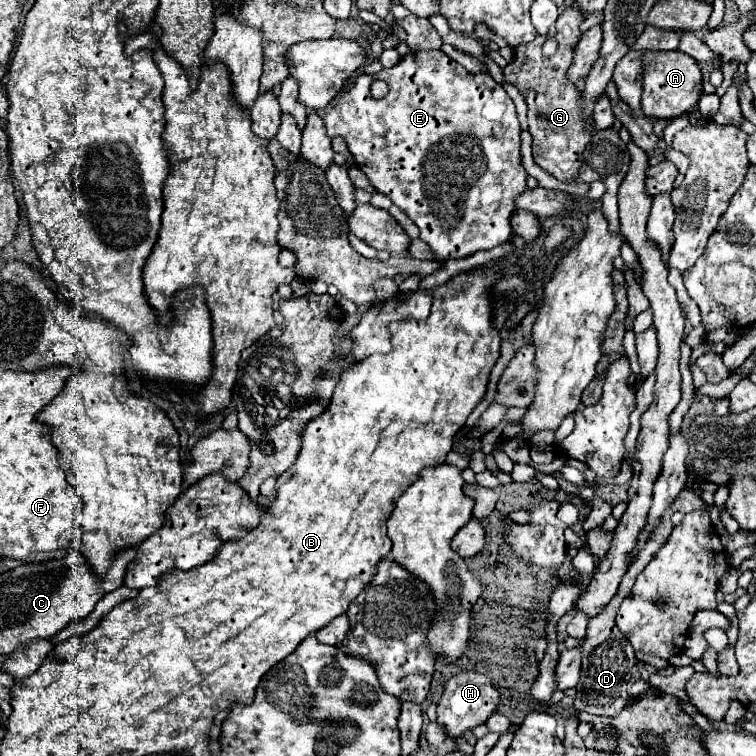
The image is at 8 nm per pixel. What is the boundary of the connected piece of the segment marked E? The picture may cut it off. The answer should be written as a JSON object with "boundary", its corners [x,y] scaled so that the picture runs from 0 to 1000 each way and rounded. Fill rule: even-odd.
{"boundary":[[[548,67],[548,70],[540,70],[537,75],[532,75],[526,86],[521,86],[516,91],[505,91],[497,99],[484,99],[484,97],[471,99],[466,112],[455,123],[447,126],[444,139],[426,152],[426,160],[429,160],[434,181],[452,181],[458,187],[460,200],[468,208],[468,216],[474,218],[476,226],[484,229],[484,234],[497,247],[497,253],[513,258],[519,263],[519,269],[526,271],[556,300],[556,316],[561,321],[566,321],[566,327],[574,335],[577,345],[611,343],[611,340],[619,340],[619,337],[624,337],[624,335],[630,335],[635,329],[651,329],[651,327],[656,327],[661,321],[669,321],[675,316],[675,311],[677,311],[675,284],[680,279],[680,263],[683,263],[683,258],[688,258],[696,250],[698,229],[693,226],[690,213],[688,213],[688,179],[685,179],[688,163],[685,163],[685,155],[683,155],[680,136],[672,128],[672,123],[664,118],[664,112],[659,112],[648,102],[648,98],[624,98],[619,95],[601,78],[595,78],[587,67]],[[495,104],[505,104],[508,110],[513,110],[511,128],[505,128],[505,131],[492,128],[489,112],[492,112]]]}

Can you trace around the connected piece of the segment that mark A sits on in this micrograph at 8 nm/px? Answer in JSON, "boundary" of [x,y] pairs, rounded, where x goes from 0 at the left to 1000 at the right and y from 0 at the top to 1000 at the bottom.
{"boundary":[[[854,67],[852,81],[852,123],[849,149],[860,157],[892,157],[921,142],[929,126],[929,97],[923,83],[899,67]]]}

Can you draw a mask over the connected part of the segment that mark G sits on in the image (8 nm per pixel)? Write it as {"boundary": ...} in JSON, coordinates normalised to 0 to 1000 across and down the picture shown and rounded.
{"boundary":[[[749,9],[735,28],[735,57],[738,67],[730,75],[717,73],[720,49],[709,49],[698,60],[688,60],[680,65],[680,81],[667,89],[667,102],[677,110],[696,131],[698,139],[698,171],[704,176],[704,205],[706,213],[728,231],[741,239],[759,239],[765,224],[770,218],[770,200],[783,181],[786,165],[775,163],[767,152],[767,123],[762,115],[749,107],[749,94],[757,83],[757,70],[767,52],[767,30],[772,20],[762,9]]]}

